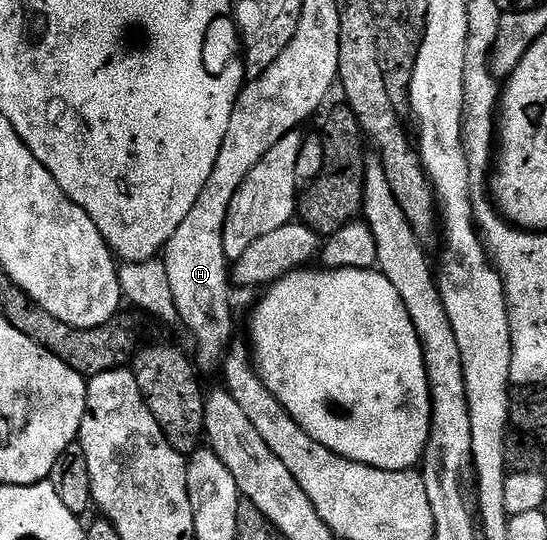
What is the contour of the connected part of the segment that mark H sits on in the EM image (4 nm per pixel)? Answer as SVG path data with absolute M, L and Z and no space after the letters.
M338 18L300 20L293 42L274 63L262 69L264 72L260 80L253 81L248 88L246 85L240 91L213 174L201 190L193 210L189 210L189 218L177 226L177 234L173 234L167 243L165 263L176 315L185 322L195 340L193 362L202 375L206 376L218 367L220 369L231 348L233 272L223 245L223 231L231 203L257 162L271 156L285 134L303 126L299 124L305 123L326 102L331 87L336 87L339 79L340 30Z

